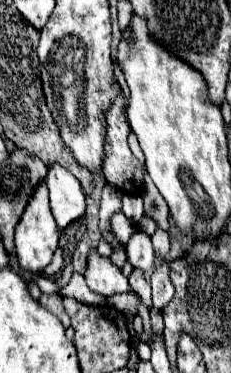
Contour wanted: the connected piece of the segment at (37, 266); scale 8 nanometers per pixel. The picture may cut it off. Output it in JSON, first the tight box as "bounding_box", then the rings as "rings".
{"bounding_box":[16,183,58,275],"rings":[[[42,183],[30,205],[26,207],[22,221],[16,225],[16,257],[18,265],[34,275],[40,275],[50,265],[54,251],[58,249],[58,225],[48,207],[48,189]]]}

